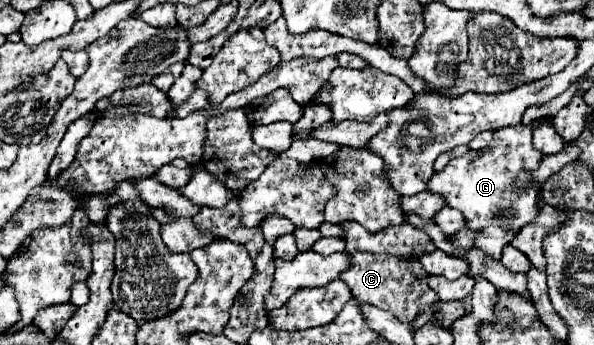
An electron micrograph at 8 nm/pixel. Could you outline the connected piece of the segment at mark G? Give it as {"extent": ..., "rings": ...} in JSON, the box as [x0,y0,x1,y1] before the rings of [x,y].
{"extent":[428,124,542,260],"rings":[[[524,124],[510,126],[496,130],[484,150],[470,150],[466,156],[450,160],[442,172],[436,172],[428,180],[428,190],[440,194],[450,208],[460,210],[468,228],[482,230],[476,238],[476,248],[500,260],[502,248],[512,240],[512,234],[538,214],[538,188],[514,190],[512,182],[520,170],[536,168],[540,158],[542,154],[532,146],[532,128]]]}

